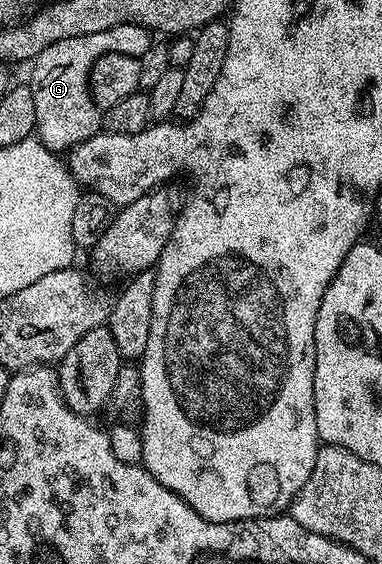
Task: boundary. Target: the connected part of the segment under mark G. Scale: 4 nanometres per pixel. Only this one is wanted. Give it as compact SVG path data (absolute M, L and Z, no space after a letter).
M122 23L118 27L110 27L110 31L94 31L94 35L78 35L74 39L62 39L46 47L46 51L37 55L31 66L30 84L34 91L36 112L35 136L40 138L46 148L60 155L101 132L102 117L99 112L94 111L92 92L88 90L94 63L107 53L141 58L152 44L154 37L149 30L134 23Z

